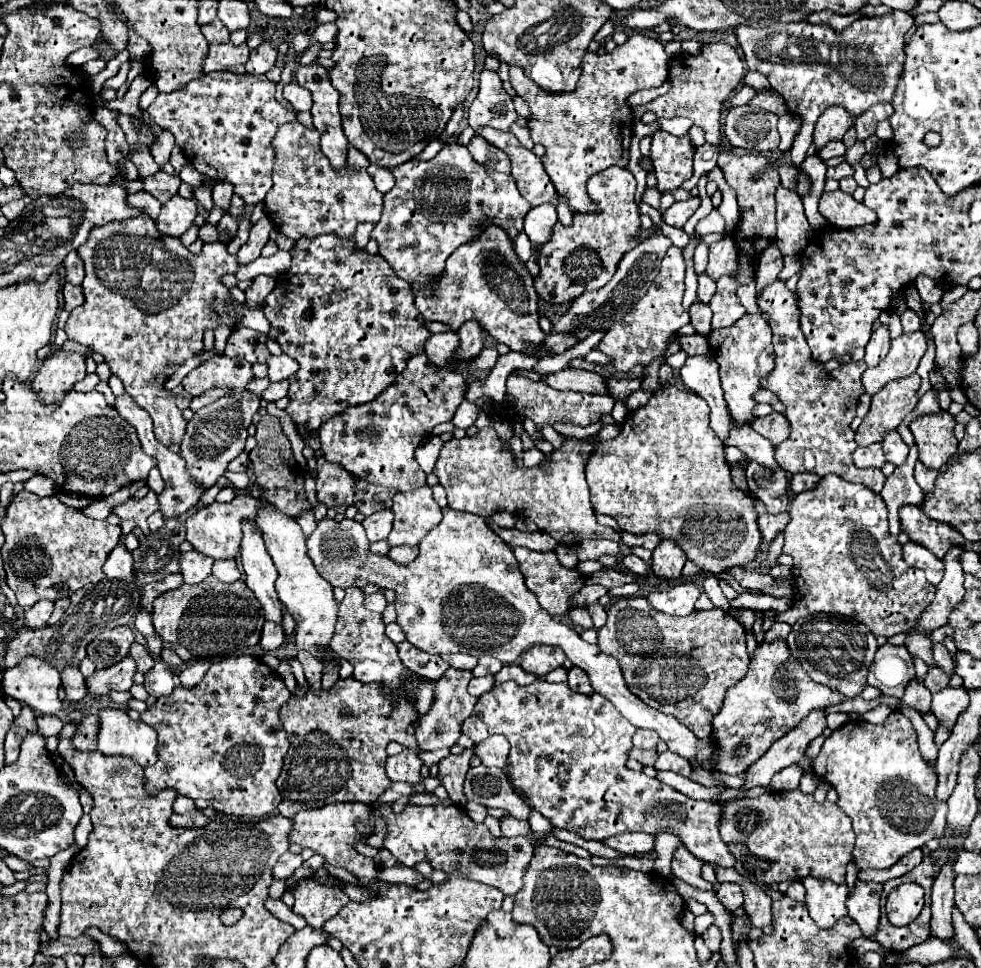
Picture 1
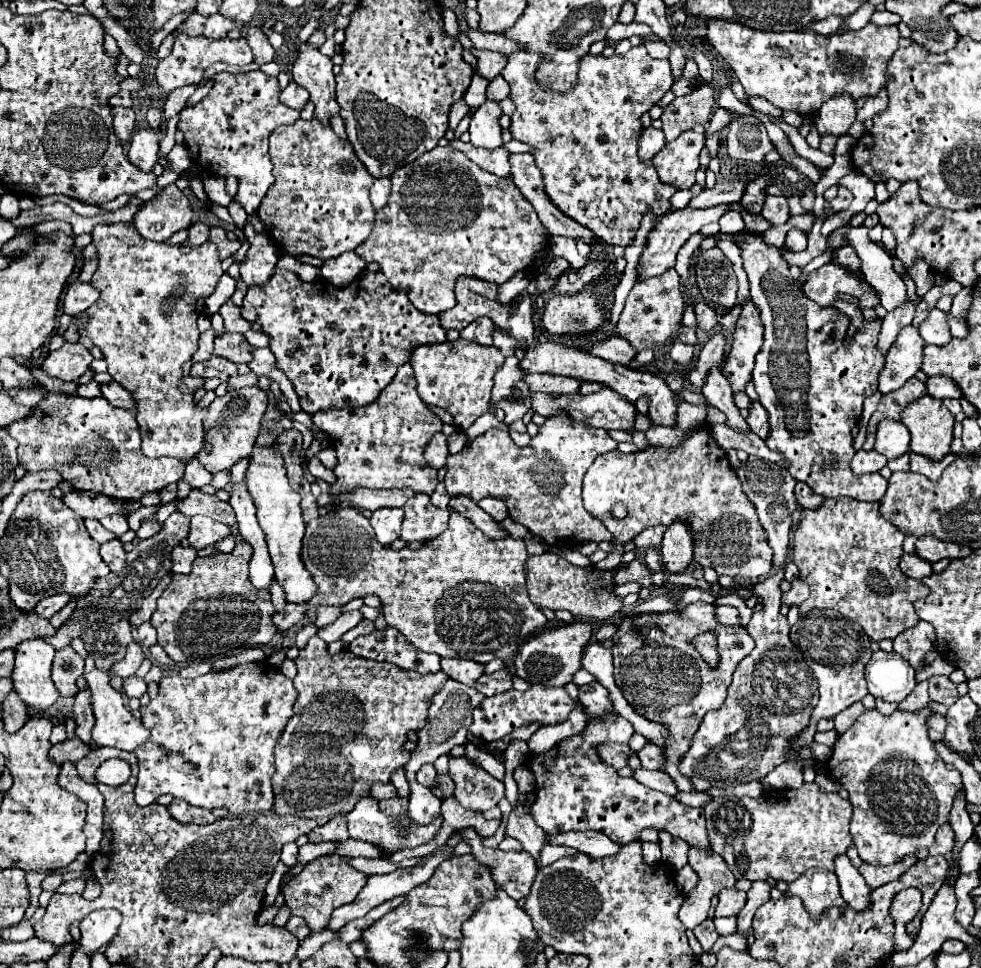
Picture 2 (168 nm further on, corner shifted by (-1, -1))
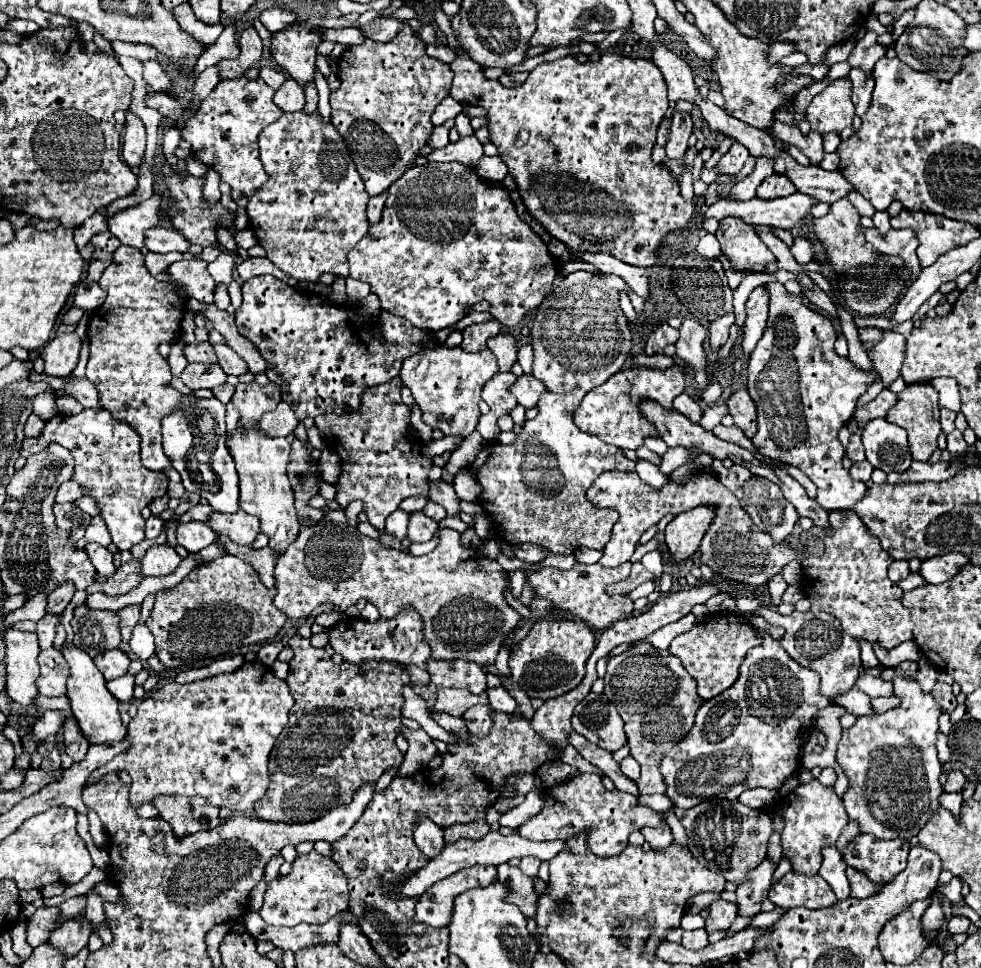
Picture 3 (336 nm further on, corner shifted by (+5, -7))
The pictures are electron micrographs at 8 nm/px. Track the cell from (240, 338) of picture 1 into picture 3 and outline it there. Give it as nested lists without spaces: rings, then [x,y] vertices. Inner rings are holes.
[[[192,342],[184,346],[184,356],[188,362],[216,362],[214,350],[210,348],[210,342]]]

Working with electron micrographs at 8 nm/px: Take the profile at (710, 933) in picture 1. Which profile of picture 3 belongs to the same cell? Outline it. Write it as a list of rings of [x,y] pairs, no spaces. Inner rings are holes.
[[[704,928],[682,934],[682,946],[688,948],[688,950],[700,950],[706,944],[708,944],[708,932]]]

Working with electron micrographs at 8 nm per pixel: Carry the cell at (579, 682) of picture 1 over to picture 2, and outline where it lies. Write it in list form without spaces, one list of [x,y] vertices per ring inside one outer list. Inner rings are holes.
[[[590,682],[590,684],[580,686],[580,696],[578,698],[584,704],[588,716],[592,716],[592,714],[600,716],[600,714],[606,714],[608,710],[612,710],[608,690],[604,690],[604,686],[600,686],[598,682]]]

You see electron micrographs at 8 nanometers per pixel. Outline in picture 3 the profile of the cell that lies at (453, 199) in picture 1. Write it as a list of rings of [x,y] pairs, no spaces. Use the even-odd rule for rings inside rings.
[[[448,162],[448,164],[424,164],[424,166],[416,166],[416,168],[408,168],[404,172],[402,178],[398,178],[390,188],[388,188],[388,200],[386,200],[386,206],[384,206],[384,212],[382,212],[382,220],[380,224],[376,226],[370,226],[368,234],[354,246],[354,250],[350,250],[348,254],[348,264],[350,264],[350,276],[356,278],[356,280],[362,280],[362,282],[368,282],[370,284],[370,292],[374,292],[378,298],[380,298],[380,306],[382,310],[390,312],[390,314],[396,314],[408,322],[412,322],[416,328],[426,328],[426,330],[442,330],[442,328],[448,328],[452,324],[456,324],[458,320],[462,320],[466,316],[466,308],[468,306],[474,306],[476,302],[480,300],[486,300],[490,304],[490,314],[506,328],[514,328],[518,326],[522,320],[526,320],[528,316],[532,316],[538,306],[542,304],[542,300],[550,294],[552,290],[552,284],[558,276],[558,268],[556,268],[556,262],[554,258],[550,256],[548,252],[548,246],[546,242],[518,216],[516,212],[516,206],[510,198],[510,194],[500,188],[500,186],[492,186],[488,184],[486,180],[482,180],[474,168],[470,166],[464,166],[460,162]]]

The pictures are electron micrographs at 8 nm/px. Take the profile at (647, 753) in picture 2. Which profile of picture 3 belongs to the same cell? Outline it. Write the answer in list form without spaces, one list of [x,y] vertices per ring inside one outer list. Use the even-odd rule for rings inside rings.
[[[626,756],[622,762],[620,762],[620,770],[624,776],[628,776],[630,780],[636,780],[640,776],[640,764],[632,758],[632,756]]]

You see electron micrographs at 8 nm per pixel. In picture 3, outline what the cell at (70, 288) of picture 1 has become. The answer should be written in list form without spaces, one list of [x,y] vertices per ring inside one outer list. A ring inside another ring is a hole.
[[[80,282],[76,286],[76,294],[74,294],[74,306],[80,306],[88,312],[100,308],[106,300],[106,292],[96,284],[96,282]]]

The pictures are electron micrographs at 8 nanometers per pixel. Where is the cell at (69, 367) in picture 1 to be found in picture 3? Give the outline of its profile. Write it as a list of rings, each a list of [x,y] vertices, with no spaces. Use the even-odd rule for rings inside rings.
[[[58,334],[42,350],[40,358],[44,360],[44,374],[48,376],[68,376],[78,364],[80,354],[78,334]]]

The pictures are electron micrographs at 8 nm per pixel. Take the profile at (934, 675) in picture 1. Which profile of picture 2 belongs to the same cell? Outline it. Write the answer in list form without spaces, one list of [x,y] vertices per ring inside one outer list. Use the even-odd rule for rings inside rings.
[[[932,676],[928,680],[928,690],[930,690],[930,698],[944,704],[944,706],[950,706],[952,702],[956,702],[958,698],[958,692],[956,692],[956,684],[950,682],[948,676]]]

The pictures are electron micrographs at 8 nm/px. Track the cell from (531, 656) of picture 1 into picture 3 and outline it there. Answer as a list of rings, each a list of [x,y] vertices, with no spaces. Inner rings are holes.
[[[540,620],[530,628],[528,636],[512,650],[510,674],[514,680],[518,680],[518,684],[522,684],[522,690],[530,698],[550,700],[562,696],[582,682],[586,674],[584,666],[594,650],[594,644],[596,638],[588,624],[582,620]]]

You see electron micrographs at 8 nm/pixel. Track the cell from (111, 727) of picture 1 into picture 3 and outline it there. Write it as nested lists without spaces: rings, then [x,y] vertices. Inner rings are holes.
[[[64,642],[60,648],[64,660],[70,666],[70,676],[66,682],[66,696],[70,700],[70,708],[80,724],[80,730],[90,738],[90,742],[94,744],[102,744],[102,742],[118,742],[122,738],[126,738],[126,728],[120,722],[120,714],[118,714],[118,700],[114,700],[114,696],[110,696],[110,692],[106,692],[106,680],[104,676],[98,672],[98,668],[94,666],[92,658],[80,650],[74,644]]]

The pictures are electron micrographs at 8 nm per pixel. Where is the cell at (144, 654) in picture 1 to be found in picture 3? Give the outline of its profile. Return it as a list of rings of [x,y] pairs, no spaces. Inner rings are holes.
[[[108,650],[108,652],[100,654],[100,656],[96,656],[94,664],[96,664],[96,668],[102,672],[102,676],[106,680],[114,680],[114,678],[128,672],[130,658],[120,650]]]

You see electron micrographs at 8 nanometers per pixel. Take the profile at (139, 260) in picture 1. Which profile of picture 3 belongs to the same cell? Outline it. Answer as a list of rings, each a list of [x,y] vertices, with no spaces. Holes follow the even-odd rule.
[[[120,246],[114,252],[114,262],[104,270],[100,278],[100,286],[108,292],[106,302],[98,312],[92,314],[90,324],[88,324],[88,334],[90,334],[90,360],[86,366],[86,378],[98,388],[100,394],[100,406],[108,410],[116,420],[128,422],[142,438],[142,464],[148,470],[162,470],[170,466],[170,460],[166,460],[166,454],[162,452],[162,434],[160,434],[160,424],[162,416],[166,412],[172,412],[174,406],[194,400],[194,396],[182,396],[170,386],[172,372],[168,362],[158,354],[158,344],[160,342],[174,342],[180,336],[180,316],[186,310],[186,300],[182,298],[180,292],[186,294],[186,298],[196,298],[202,302],[212,302],[214,300],[214,280],[206,272],[206,262],[202,260],[180,260],[170,266],[170,276],[182,284],[182,290],[164,284],[152,278],[152,274],[144,266],[144,256],[136,248]]]

